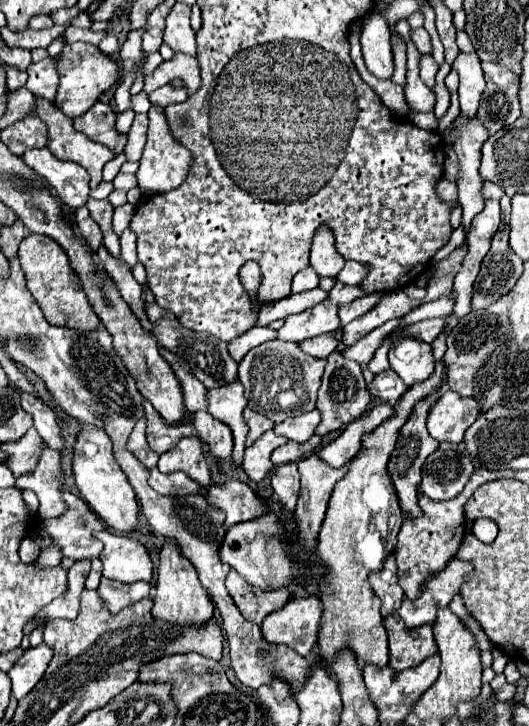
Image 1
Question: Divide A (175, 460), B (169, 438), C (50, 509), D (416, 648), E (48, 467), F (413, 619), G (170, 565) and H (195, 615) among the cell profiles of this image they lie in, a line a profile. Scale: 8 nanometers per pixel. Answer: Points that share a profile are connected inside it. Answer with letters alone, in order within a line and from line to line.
A
B
C E
D
F
G H

